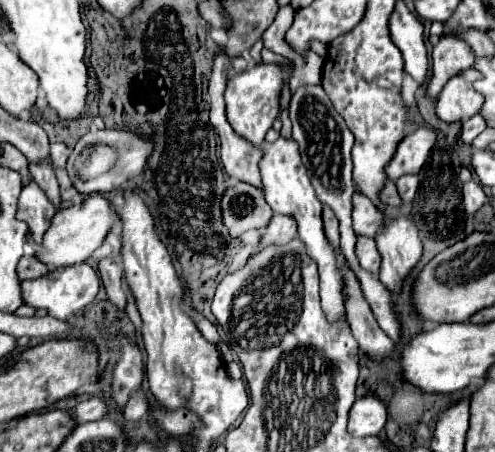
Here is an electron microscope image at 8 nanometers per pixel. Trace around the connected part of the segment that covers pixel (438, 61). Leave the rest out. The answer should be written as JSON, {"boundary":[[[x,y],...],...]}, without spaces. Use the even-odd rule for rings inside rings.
{"boundary":[[[444,36],[432,52],[432,78],[428,84],[428,96],[436,98],[446,82],[462,70],[472,68],[476,62],[470,44],[458,36]]]}

